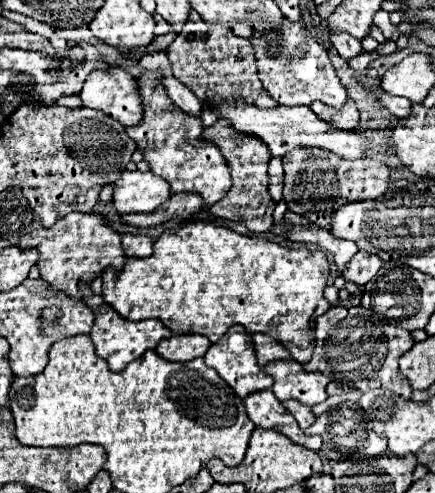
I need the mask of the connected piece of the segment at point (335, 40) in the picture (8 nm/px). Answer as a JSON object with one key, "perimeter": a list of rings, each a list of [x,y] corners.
{"perimeter":[[[339,32],[337,36],[331,36],[331,44],[337,48],[339,56],[341,56],[345,62],[349,62],[351,58],[359,56],[361,52],[365,52],[365,50],[361,48],[361,42],[359,42],[357,38],[349,36],[347,32]]]}

